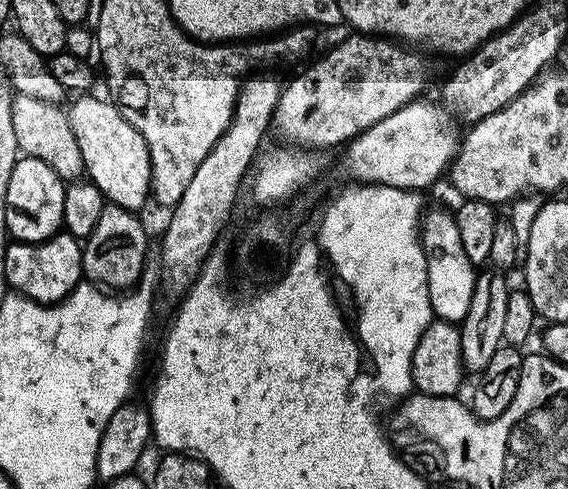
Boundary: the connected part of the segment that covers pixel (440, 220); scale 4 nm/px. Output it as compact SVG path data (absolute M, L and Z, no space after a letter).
M428 208L421 218L419 241L423 244L427 260L427 282L432 314L440 321L462 322L469 311L469 299L475 286L477 267L461 247L454 212L447 209Z

